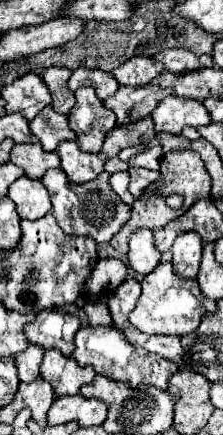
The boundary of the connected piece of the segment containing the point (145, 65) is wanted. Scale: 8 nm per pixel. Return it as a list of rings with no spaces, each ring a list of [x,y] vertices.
[[[133,57],[131,61],[119,65],[113,71],[113,77],[119,81],[119,85],[147,85],[151,79],[155,79],[165,65],[161,61],[155,61],[151,57]]]

